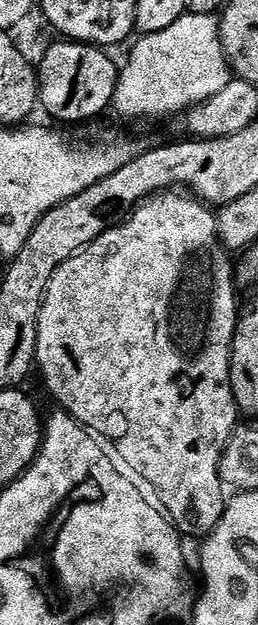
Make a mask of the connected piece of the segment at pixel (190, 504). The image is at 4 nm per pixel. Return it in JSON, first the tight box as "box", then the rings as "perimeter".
{"box":[35,190,239,538],"perimeter":[[[173,190],[160,193],[137,205],[124,220],[114,224],[95,242],[76,252],[70,260],[63,262],[63,266],[55,270],[55,274],[51,274],[51,282],[45,287],[45,297],[37,319],[35,364],[39,372],[41,368],[41,376],[45,379],[50,394],[61,403],[58,405],[64,411],[84,428],[88,428],[94,437],[113,443],[112,451],[116,459],[130,473],[133,471],[142,476],[157,491],[156,501],[173,527],[185,538],[189,536],[204,538],[213,532],[223,518],[223,510],[227,503],[227,492],[221,479],[221,455],[239,424],[239,413],[231,394],[229,377],[231,346],[239,315],[238,285],[235,283],[235,264],[234,261],[229,261],[228,255],[230,256],[230,253],[221,243],[217,233],[217,218],[212,207],[206,206],[189,194],[178,194]]]}

